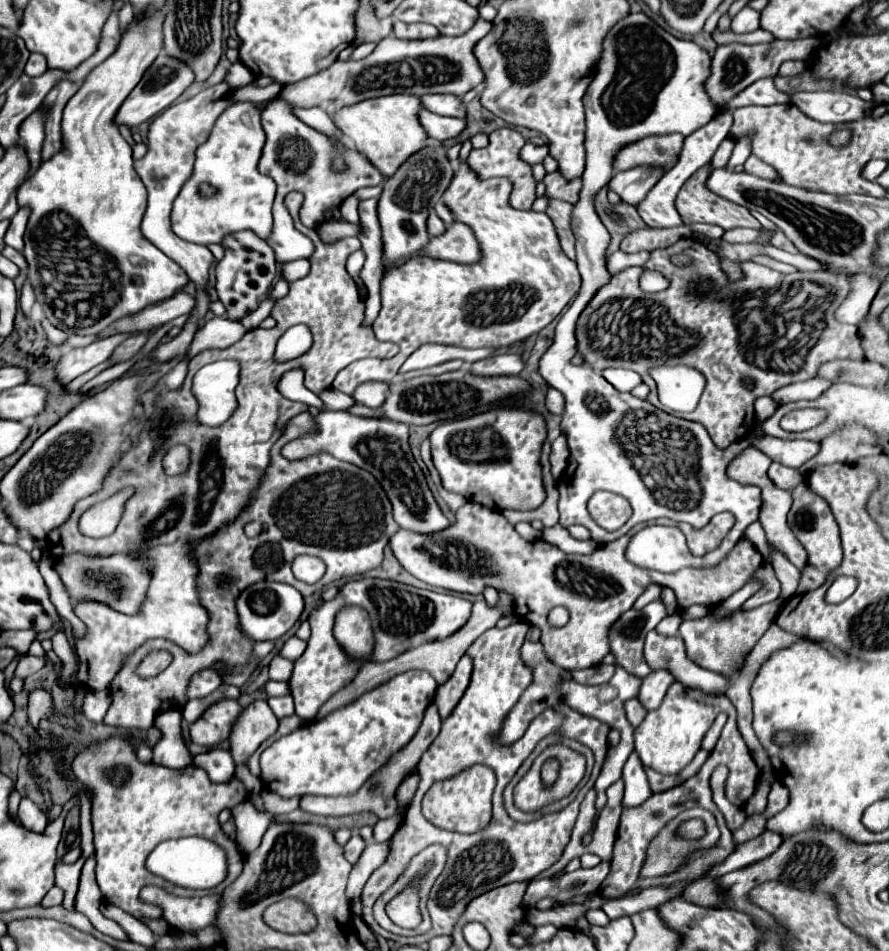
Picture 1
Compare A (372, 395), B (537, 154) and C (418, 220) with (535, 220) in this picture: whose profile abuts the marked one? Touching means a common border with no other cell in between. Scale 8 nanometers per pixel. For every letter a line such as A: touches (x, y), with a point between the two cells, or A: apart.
A: touches (370, 381)
B: apart
C: touches (449, 184)

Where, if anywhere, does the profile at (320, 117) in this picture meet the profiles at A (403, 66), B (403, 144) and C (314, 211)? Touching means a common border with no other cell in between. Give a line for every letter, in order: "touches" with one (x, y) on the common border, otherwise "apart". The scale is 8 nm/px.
A: touches (307, 107)
B: touches (336, 125)
C: touches (312, 127)

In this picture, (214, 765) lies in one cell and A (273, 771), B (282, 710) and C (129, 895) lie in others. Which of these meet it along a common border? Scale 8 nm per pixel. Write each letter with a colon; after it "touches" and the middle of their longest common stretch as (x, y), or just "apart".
A: apart
B: apart
C: touches (209, 777)

